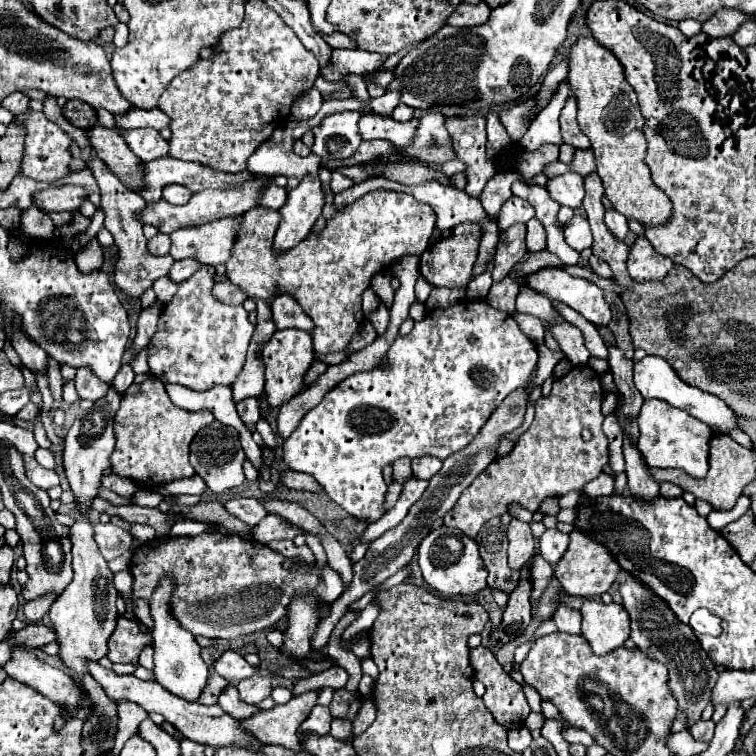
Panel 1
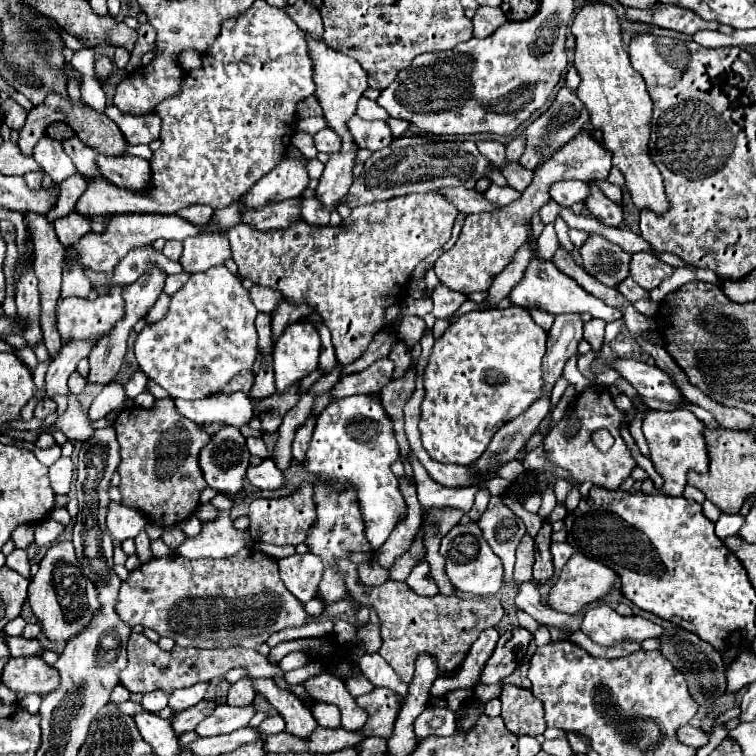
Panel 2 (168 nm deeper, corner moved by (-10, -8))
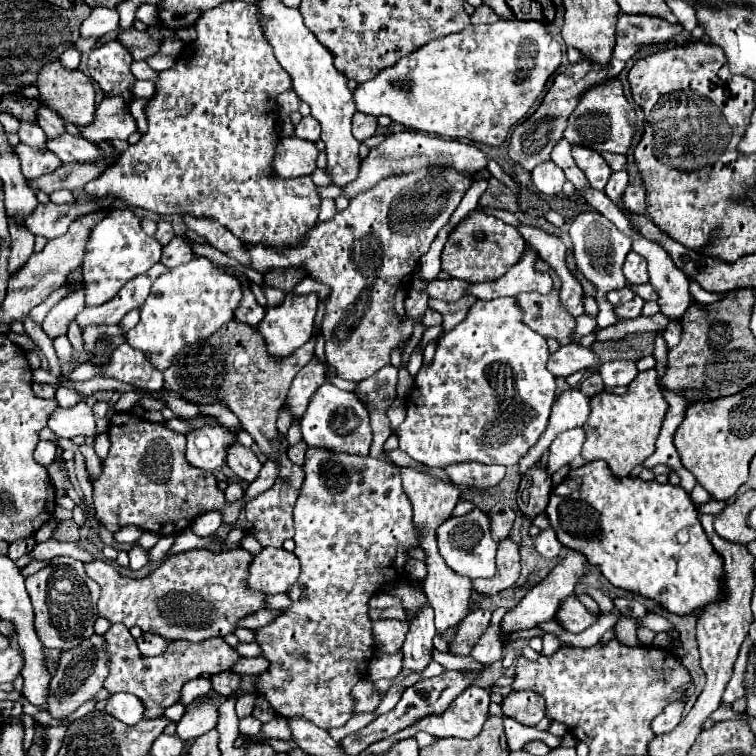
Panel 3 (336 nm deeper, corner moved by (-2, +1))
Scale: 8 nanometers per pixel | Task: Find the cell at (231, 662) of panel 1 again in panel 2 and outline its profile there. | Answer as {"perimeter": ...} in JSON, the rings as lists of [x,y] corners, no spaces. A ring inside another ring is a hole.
{"perimeter":[[[251,678],[251,682],[255,692],[265,696],[285,718],[285,730],[289,730],[289,734],[307,738],[317,728],[317,722],[313,720],[311,710],[303,706],[303,702],[295,698],[291,692],[281,690],[271,678]]]}

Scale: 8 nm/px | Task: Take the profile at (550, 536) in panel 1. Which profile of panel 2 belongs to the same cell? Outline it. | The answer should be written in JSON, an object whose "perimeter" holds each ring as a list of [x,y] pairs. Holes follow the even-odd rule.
{"perimeter":[[[567,542],[551,544],[551,554],[553,554],[553,564],[555,564],[555,568],[563,568],[565,562],[575,554],[575,548],[571,548]]]}

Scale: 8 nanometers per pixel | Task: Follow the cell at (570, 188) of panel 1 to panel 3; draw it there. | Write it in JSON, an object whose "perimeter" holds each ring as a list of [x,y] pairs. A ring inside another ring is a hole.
{"perimeter":[[[547,161],[547,163],[537,165],[531,171],[531,181],[533,181],[533,185],[537,187],[539,193],[559,195],[561,187],[565,183],[565,177],[563,177],[563,171],[553,161]]]}

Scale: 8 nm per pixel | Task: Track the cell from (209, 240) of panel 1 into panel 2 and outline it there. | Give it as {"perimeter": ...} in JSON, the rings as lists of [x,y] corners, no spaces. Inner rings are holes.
{"perimeter":[[[211,232],[187,238],[183,242],[183,248],[185,250],[179,262],[189,274],[203,272],[213,266],[223,266],[231,258],[231,246],[225,232]]]}

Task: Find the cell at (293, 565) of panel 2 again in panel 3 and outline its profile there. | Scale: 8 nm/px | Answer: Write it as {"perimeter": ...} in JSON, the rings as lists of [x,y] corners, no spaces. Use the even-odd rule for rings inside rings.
{"perimeter":[[[265,547],[249,565],[247,585],[259,593],[287,593],[299,577],[299,561],[293,553]]]}

